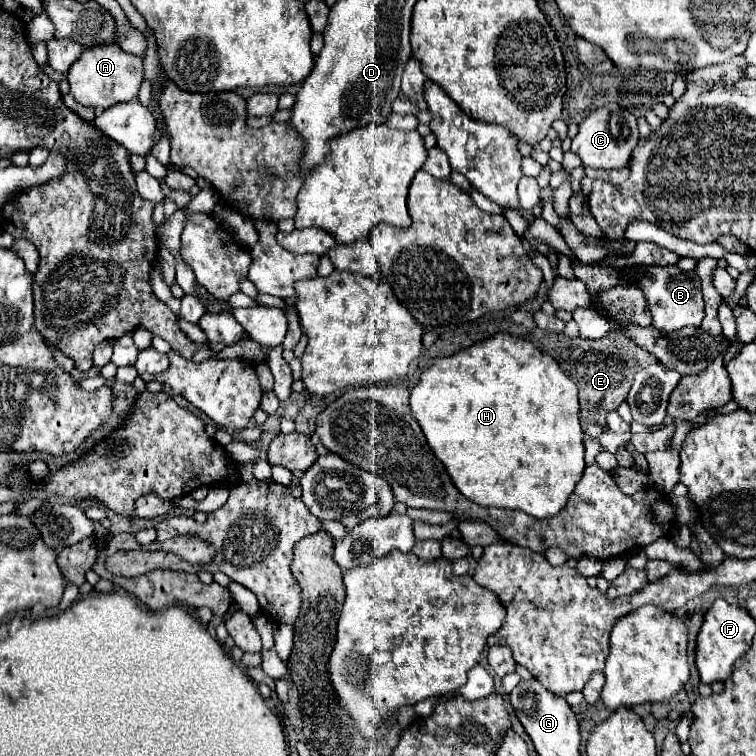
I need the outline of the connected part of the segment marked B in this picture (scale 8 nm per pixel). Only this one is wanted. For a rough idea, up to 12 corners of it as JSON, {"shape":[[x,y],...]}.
{"shape":[[643,266],[653,326],[701,326],[705,304],[695,272]]}

